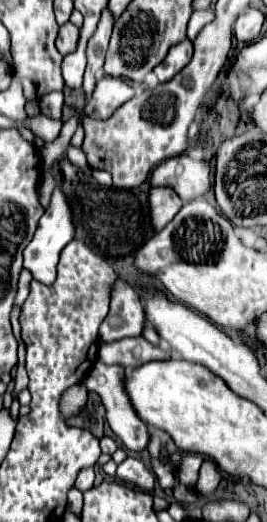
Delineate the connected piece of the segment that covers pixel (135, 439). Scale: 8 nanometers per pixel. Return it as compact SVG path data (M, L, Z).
M98 361L98 363L94 363L92 371L86 375L84 385L86 385L86 389L92 389L102 397L102 403L106 407L106 421L110 423L110 427L118 435L118 439L122 439L124 447L130 451L142 451L148 443L148 431L146 431L146 425L142 425L142 421L138 421L134 407L126 405L126 403L130 403L130 397L126 397L126 389L124 389L122 381L126 381L126 369L122 369L122 365L104 365Z

